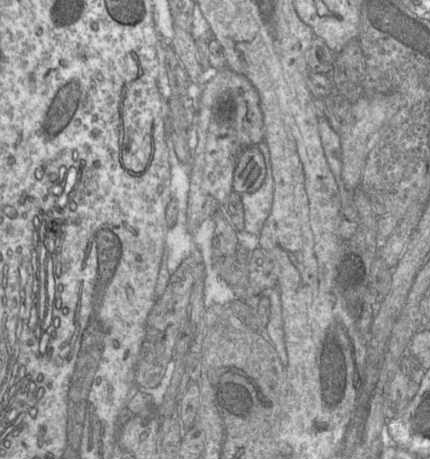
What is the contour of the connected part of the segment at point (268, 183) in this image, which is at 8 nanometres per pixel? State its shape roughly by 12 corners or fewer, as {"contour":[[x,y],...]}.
{"contour":[[268,144],[257,147],[266,164],[257,191],[240,194],[244,230],[260,234],[271,212],[274,178]]}

